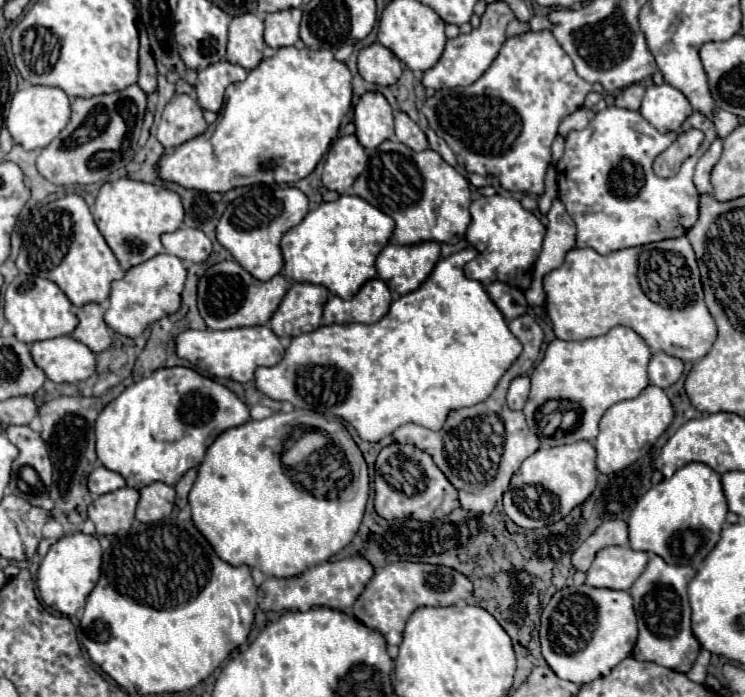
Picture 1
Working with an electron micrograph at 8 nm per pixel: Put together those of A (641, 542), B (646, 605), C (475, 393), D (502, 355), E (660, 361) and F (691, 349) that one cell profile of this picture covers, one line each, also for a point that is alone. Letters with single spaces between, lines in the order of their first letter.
A
B
C D
E
F

